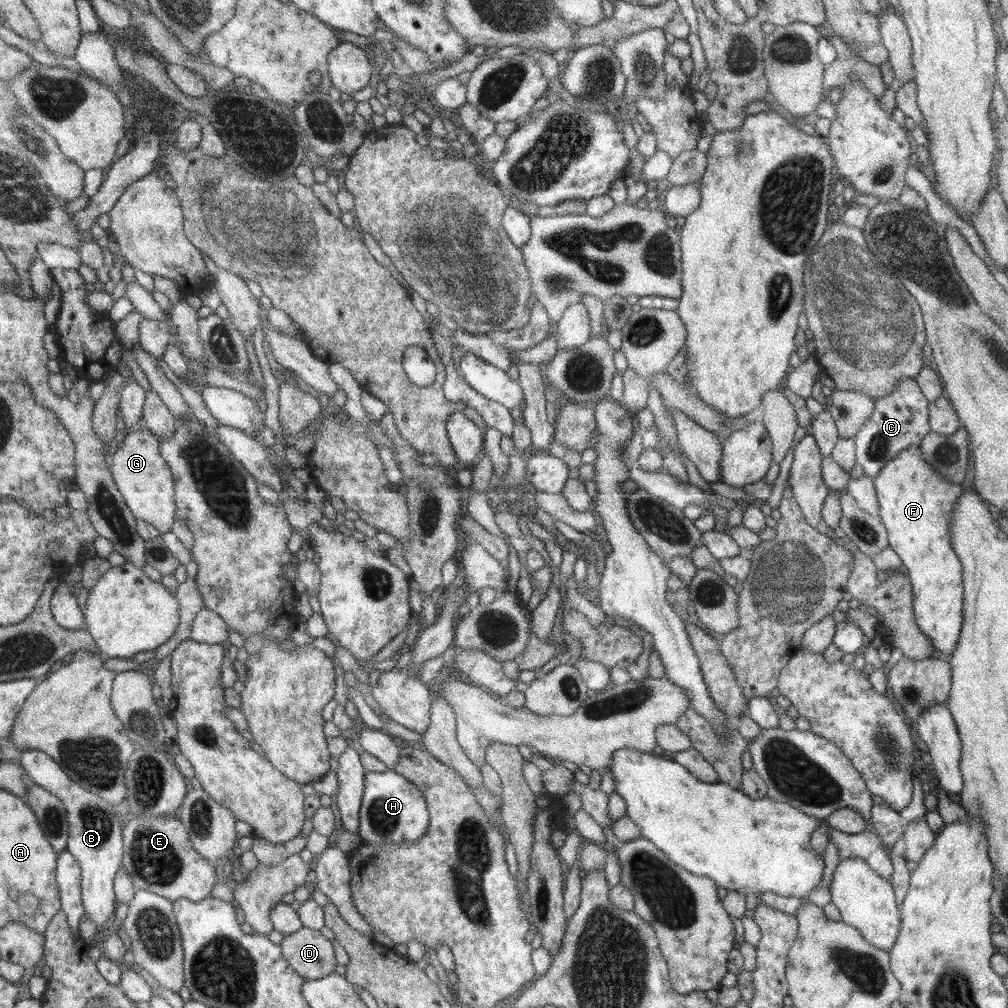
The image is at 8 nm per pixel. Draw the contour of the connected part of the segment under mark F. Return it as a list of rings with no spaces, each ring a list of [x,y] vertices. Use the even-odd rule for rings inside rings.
[[[920,447],[918,448],[906,448],[906,450],[898,453],[895,460],[890,460],[886,464],[878,476],[874,478],[874,487],[877,495],[877,502],[879,504],[879,517],[881,518],[882,524],[888,533],[889,547],[896,551],[897,556],[900,558],[902,564],[907,568],[907,578],[910,579],[912,585],[913,594],[913,611],[916,619],[916,624],[920,627],[920,630],[932,641],[936,650],[943,652],[942,658],[949,658],[953,654],[953,650],[956,648],[960,631],[963,623],[963,579],[962,579],[962,564],[956,556],[956,551],[953,549],[951,543],[951,514],[954,505],[958,503],[958,499],[962,497],[962,487],[958,484],[950,484],[946,482],[946,479],[940,478],[930,464],[924,462],[922,454],[920,454]]]

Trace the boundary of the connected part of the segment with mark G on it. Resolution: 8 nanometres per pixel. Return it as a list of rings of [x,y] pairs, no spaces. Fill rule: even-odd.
[[[132,432],[112,448],[111,476],[124,503],[137,519],[149,522],[160,534],[170,532],[176,519],[174,478],[158,452],[158,440],[148,432]]]

